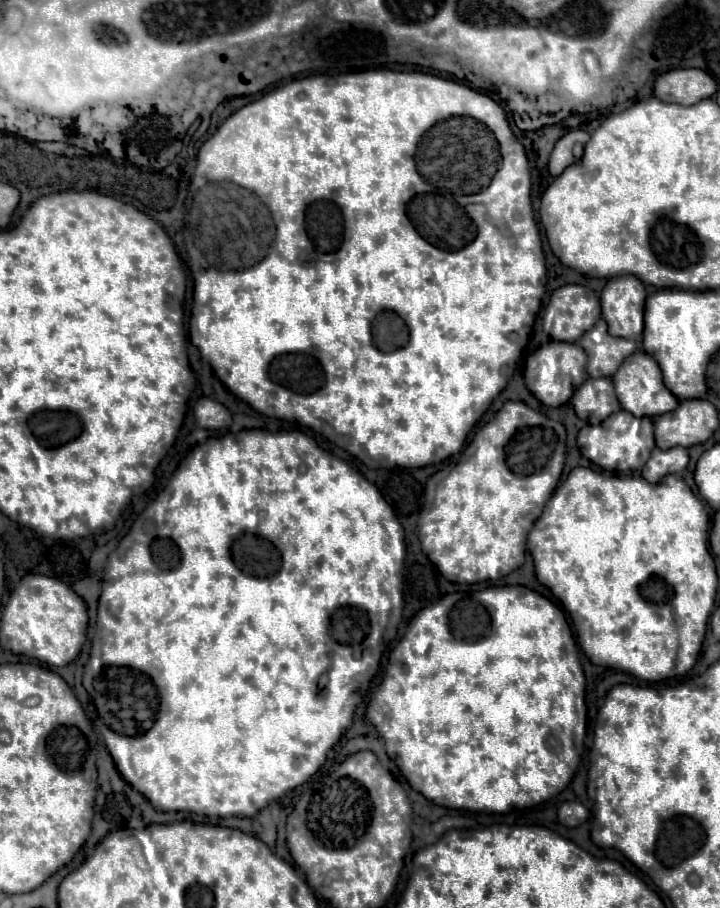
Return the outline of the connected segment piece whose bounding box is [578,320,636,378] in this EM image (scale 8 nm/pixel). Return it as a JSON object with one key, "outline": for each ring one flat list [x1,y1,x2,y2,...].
{"outline":[[598,320,590,332,586,332,578,344,588,354,588,376,602,378,612,376,614,370,636,350,636,342,630,338,614,338,606,330,606,322]]}

